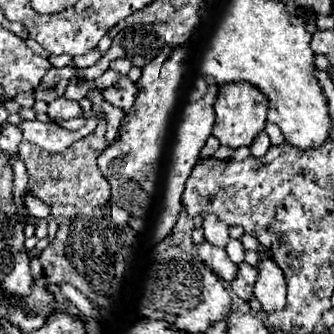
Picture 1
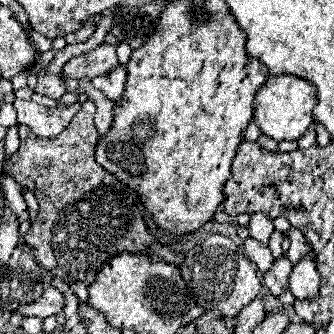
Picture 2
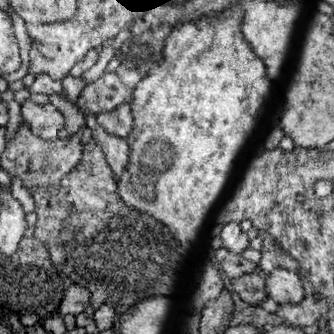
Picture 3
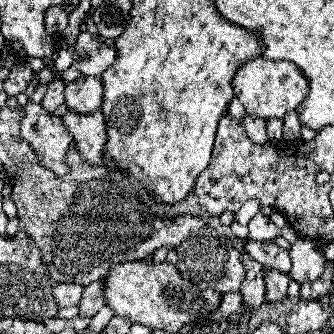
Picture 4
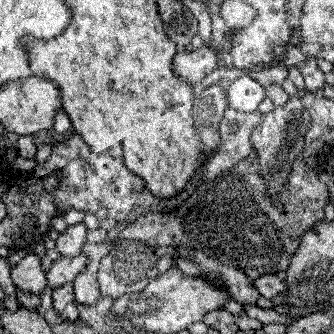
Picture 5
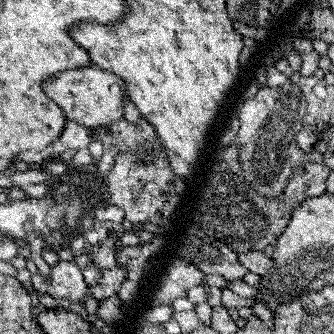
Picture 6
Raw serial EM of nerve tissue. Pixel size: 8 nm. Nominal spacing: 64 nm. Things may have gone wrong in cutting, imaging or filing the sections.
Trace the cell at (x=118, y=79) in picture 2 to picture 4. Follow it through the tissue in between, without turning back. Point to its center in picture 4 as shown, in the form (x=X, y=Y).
(x=83, y=95)

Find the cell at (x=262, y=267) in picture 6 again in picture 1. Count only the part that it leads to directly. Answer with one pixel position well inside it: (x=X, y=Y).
(x=64, y=327)

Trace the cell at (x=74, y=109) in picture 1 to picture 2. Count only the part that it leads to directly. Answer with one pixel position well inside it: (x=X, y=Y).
(x=49, y=85)

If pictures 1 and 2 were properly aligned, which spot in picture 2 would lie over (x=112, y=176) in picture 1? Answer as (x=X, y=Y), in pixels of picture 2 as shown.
(x=106, y=161)

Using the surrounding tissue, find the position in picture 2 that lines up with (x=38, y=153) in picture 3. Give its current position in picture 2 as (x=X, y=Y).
(x=39, y=154)

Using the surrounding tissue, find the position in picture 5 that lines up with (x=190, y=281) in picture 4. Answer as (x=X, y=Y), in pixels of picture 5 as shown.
(x=152, y=283)

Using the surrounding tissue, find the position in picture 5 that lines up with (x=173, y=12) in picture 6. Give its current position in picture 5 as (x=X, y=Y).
(x=101, y=17)

